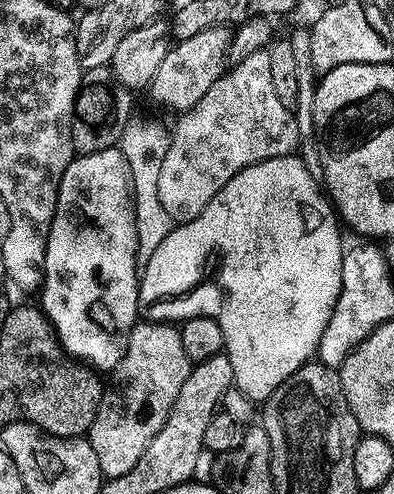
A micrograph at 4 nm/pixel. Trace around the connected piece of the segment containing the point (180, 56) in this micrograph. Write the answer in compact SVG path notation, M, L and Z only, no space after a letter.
M220 26L198 32L191 36L191 40L170 45L167 56L163 56L163 64L159 64L159 72L155 72L153 82L147 88L147 94L158 102L158 107L173 104L173 112L184 112L199 104L199 100L207 96L207 88L226 73L230 37L230 27Z

